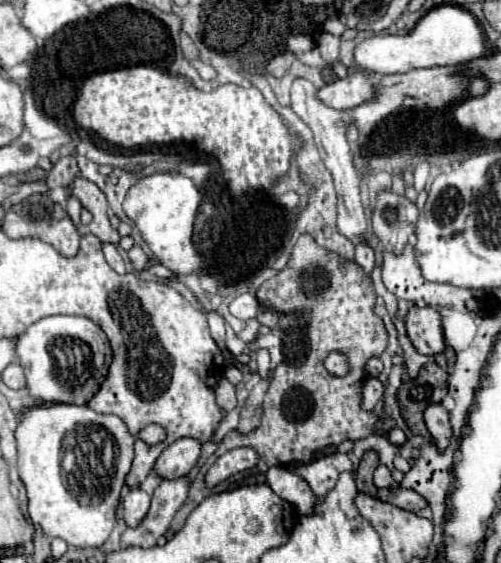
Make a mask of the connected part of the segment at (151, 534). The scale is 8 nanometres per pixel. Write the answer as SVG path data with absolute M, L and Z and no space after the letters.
M186 477L162 481L152 497L150 511L146 519L136 529L126 529L122 533L120 545L122 547L154 547L156 541L170 529L170 521L180 509L188 495L188 481Z

